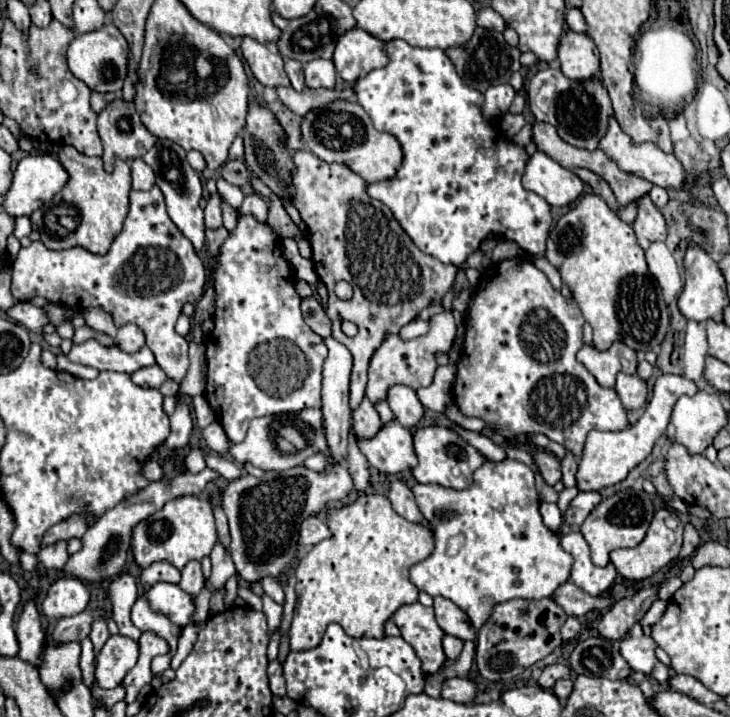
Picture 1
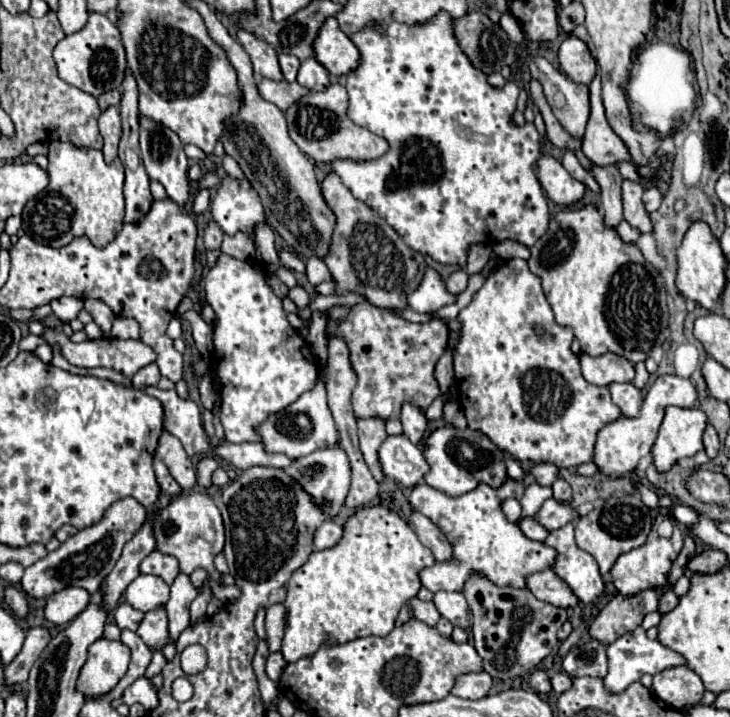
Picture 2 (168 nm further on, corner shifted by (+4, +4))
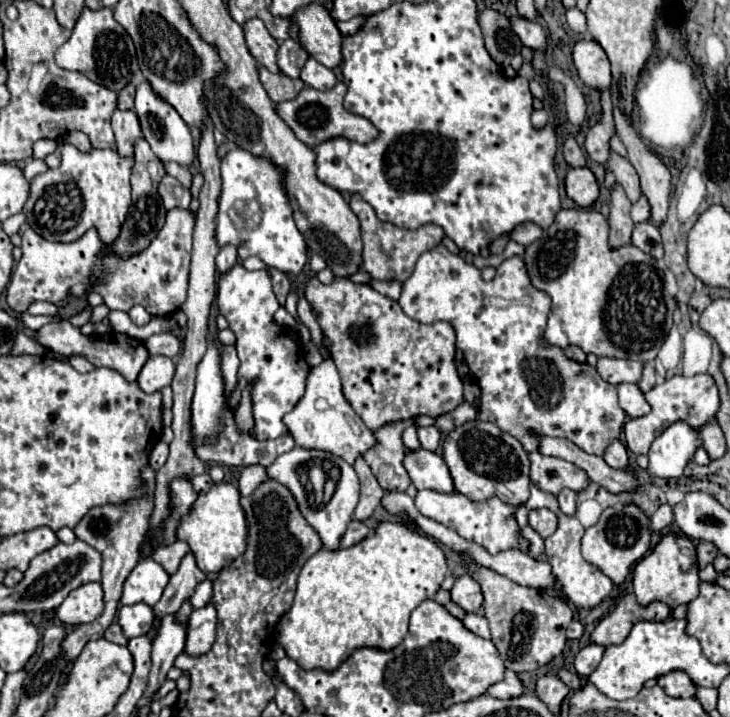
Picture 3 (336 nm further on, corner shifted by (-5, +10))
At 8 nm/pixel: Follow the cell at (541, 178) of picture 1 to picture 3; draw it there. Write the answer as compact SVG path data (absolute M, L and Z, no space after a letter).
M569 168L567 170L567 178L565 178L565 190L567 196L583 206L589 208L593 206L593 202L599 198L599 184L597 178L593 176L593 172L589 168Z

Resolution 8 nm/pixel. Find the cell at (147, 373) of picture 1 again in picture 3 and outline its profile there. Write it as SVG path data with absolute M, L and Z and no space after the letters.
M149 356L139 372L137 384L143 392L159 392L171 384L175 374L175 362L167 356Z

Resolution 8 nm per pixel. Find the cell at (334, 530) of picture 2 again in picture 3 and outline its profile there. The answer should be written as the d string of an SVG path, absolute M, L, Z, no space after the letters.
M353 520L345 532L345 536L341 538L341 548L349 548L349 546L355 546L357 542L361 542L363 538L369 536L369 528L359 522L359 520Z

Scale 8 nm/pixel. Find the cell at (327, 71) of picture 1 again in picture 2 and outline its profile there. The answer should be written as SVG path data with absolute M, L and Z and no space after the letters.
M308 58L302 62L300 70L298 70L298 82L306 88L310 88L312 92L320 92L326 90L330 84L328 78L328 70L316 60L316 58Z

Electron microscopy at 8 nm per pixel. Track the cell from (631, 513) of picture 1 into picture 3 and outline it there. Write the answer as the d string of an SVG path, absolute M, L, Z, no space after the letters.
M625 504L621 508L607 508L603 510L599 522L585 530L583 536L583 558L593 564L599 572L611 578L611 582L621 584L631 568L649 552L651 546L651 532L649 532L649 518L635 506Z

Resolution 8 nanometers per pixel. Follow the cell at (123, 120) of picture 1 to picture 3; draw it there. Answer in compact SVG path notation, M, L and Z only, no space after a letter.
M115 110L111 122L113 122L115 138L117 138L117 152L121 156L133 156L135 142L143 136L137 114L133 110L125 110L125 112Z

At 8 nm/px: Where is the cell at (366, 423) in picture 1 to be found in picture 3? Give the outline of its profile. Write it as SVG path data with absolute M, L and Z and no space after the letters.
M415 419L393 422L385 424L385 428L379 428L375 432L377 448L371 448L365 454L365 462L383 490L405 492L411 484L411 478L403 466L405 446L401 442L401 434L405 428L414 424Z

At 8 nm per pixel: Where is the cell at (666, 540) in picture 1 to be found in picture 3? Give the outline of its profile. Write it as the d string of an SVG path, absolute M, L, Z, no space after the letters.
M667 534L643 560L633 568L633 592L641 606L651 602L665 602L675 608L679 604L689 604L699 596L699 566L695 556L695 544L681 534Z

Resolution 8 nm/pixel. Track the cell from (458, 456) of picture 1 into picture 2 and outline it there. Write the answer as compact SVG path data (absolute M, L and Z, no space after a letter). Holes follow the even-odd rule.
M454 426L436 428L424 444L424 458L430 464L430 472L424 476L424 482L436 490L442 490L450 496L460 496L478 486L478 482L500 486L506 478L504 452L492 444L484 434L472 430L458 430ZM478 436L478 438L476 438Z

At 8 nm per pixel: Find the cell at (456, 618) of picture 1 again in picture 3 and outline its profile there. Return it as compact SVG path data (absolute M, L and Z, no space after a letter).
M463 574L455 580L455 586L451 590L451 598L453 602L457 602L465 612L479 612L481 604L483 604L483 594L481 594L481 586L479 582L469 576Z

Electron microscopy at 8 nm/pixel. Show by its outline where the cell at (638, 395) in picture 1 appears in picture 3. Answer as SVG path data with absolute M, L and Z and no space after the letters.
M619 384L617 390L619 390L619 406L629 418L639 418L651 412L651 406L647 404L637 384Z

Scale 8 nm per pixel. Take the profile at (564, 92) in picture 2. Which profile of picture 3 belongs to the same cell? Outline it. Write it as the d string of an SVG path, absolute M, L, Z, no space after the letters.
M511 16L509 18L513 32L521 38L521 42L533 50L543 50L545 46L545 32L535 20L527 20L523 16Z

